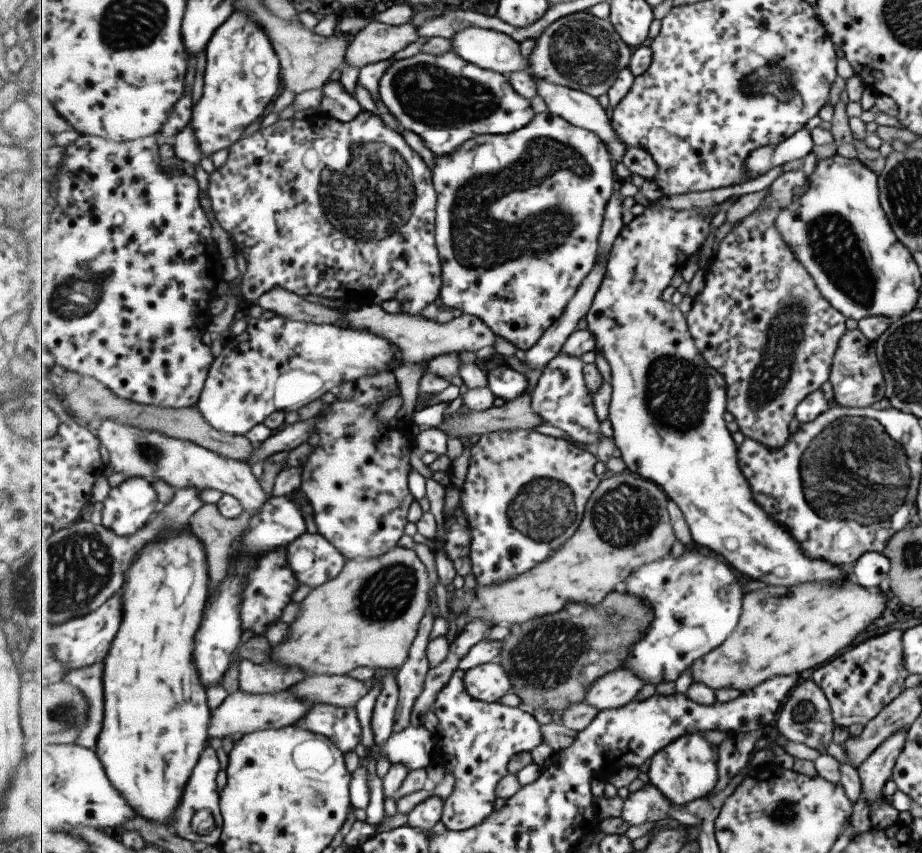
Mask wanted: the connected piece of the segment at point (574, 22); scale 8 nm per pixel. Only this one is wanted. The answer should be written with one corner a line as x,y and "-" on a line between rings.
591,11
561,18
537,41
530,62
538,79
582,90
596,98
609,94
622,72
631,66
635,53
611,20
598,18

